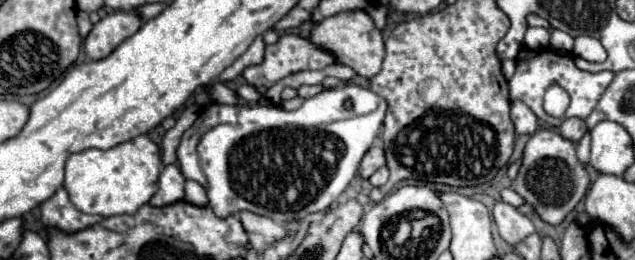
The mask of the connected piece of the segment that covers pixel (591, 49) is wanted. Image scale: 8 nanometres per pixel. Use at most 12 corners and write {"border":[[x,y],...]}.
{"border":[[576,37],[572,55],[604,61],[606,51],[592,37]]}

